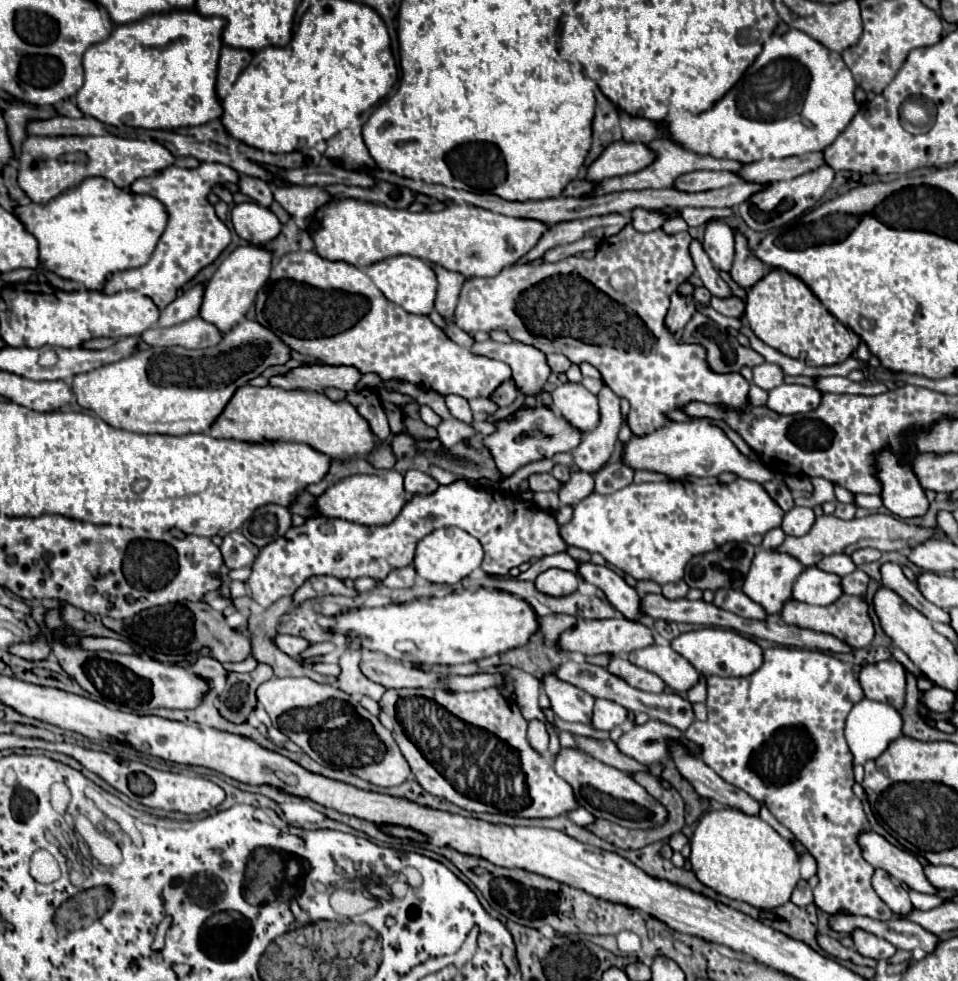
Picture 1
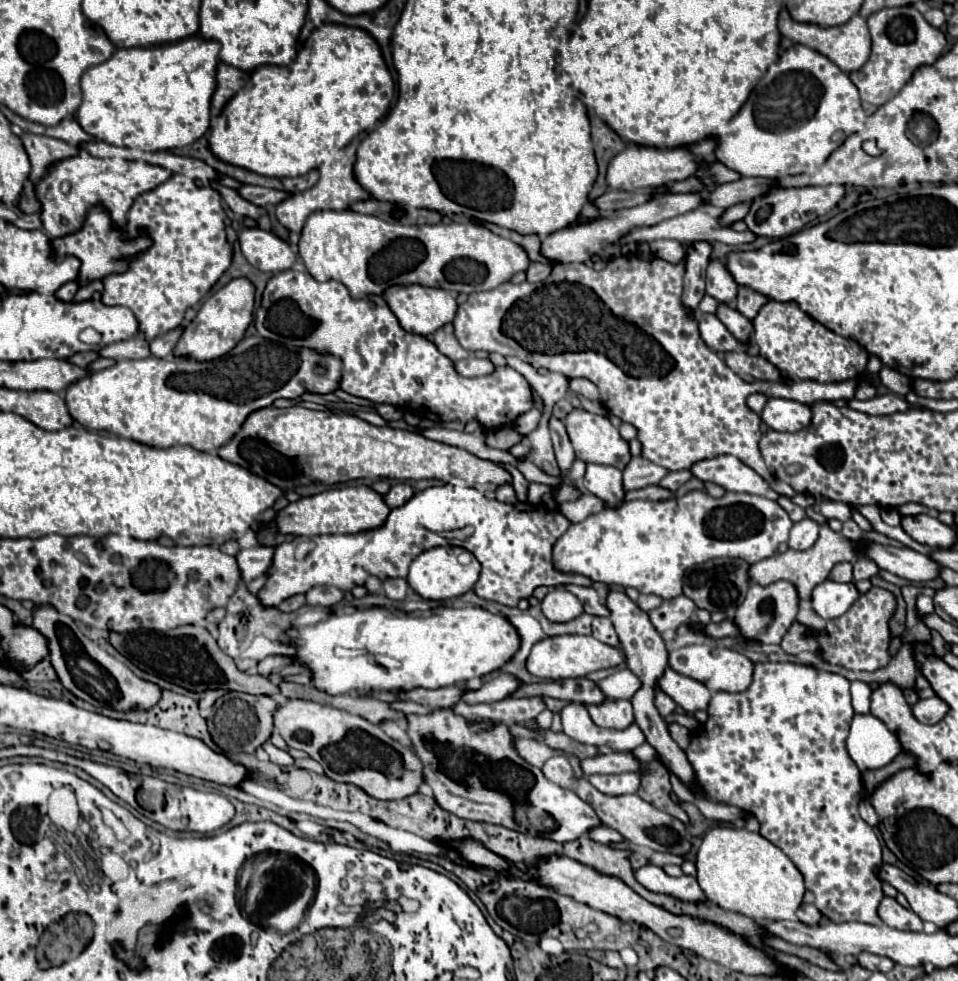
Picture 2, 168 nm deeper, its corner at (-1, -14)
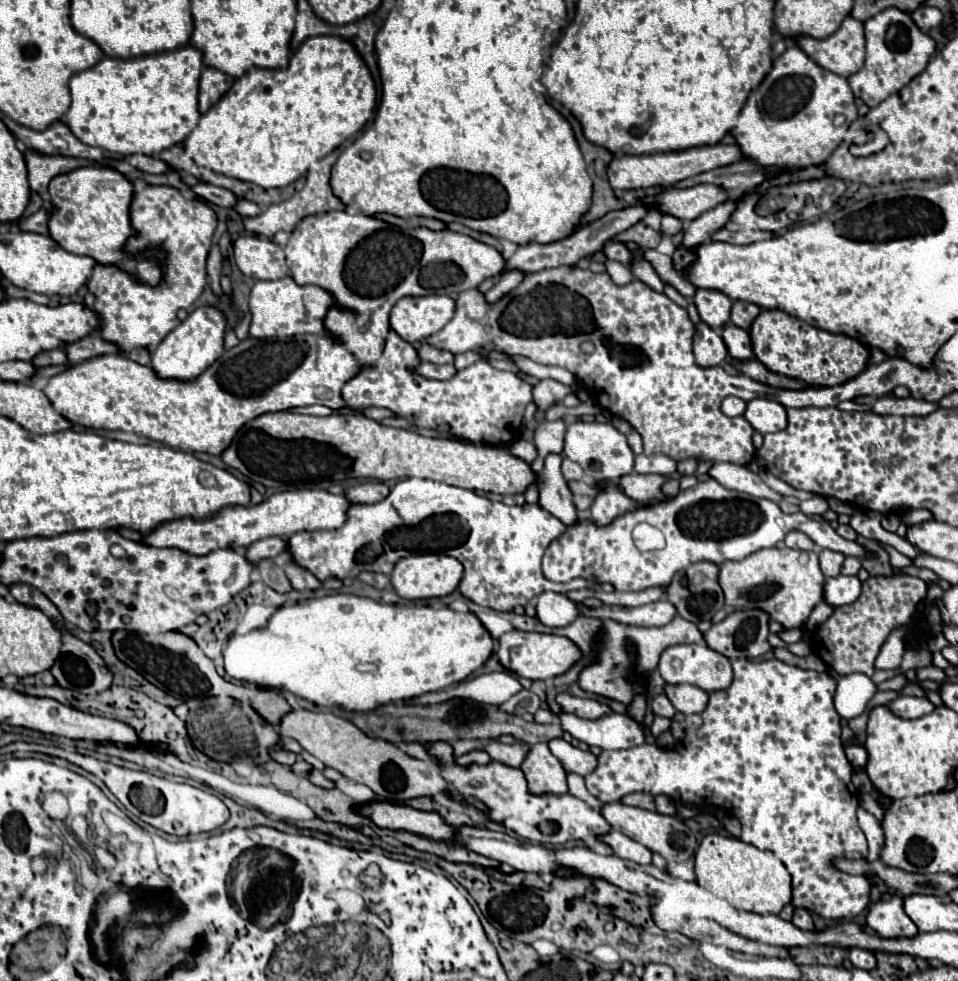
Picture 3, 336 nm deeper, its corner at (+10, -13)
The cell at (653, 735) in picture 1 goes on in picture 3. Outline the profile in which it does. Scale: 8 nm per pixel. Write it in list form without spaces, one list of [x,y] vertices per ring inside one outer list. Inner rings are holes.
[[[554,739],[548,745],[550,745],[550,751],[562,761],[564,769],[570,771],[570,773],[578,773],[578,775],[586,777],[598,765],[598,757],[596,755],[592,755],[590,751],[582,751],[578,747],[572,747],[564,739]]]

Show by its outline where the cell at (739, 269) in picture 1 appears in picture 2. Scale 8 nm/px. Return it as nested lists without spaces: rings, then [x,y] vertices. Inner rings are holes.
[[[739,288],[739,294],[737,294],[737,300],[735,300],[735,310],[739,310],[745,318],[753,320],[761,306],[767,302],[767,298],[763,294],[757,294],[755,290],[749,290],[749,288]]]

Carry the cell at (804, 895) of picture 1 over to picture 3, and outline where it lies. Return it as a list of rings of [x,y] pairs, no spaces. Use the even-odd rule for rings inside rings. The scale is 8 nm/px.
[[[794,909],[794,917],[792,917],[792,923],[800,929],[814,929],[812,925],[812,917],[806,909]]]

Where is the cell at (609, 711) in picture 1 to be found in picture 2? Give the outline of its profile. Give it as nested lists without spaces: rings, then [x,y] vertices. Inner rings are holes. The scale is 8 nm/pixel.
[[[609,700],[603,704],[587,706],[587,710],[589,710],[591,720],[597,726],[609,728],[609,730],[623,730],[635,722],[629,700]]]

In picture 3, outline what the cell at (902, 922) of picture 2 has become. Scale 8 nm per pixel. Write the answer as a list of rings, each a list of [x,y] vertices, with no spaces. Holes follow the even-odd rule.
[[[892,895],[890,901],[878,901],[870,905],[866,915],[866,925],[878,931],[882,937],[914,937],[918,927],[902,909],[902,899]]]

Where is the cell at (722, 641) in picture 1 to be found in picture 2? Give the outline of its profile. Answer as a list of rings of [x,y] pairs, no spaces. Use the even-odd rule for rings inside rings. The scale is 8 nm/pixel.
[[[709,642],[691,644],[691,646],[683,646],[683,648],[673,650],[669,654],[669,668],[673,668],[675,672],[679,672],[683,676],[699,680],[711,692],[719,692],[719,690],[723,690],[723,692],[741,692],[741,690],[749,688],[751,678],[753,678],[753,662],[747,656],[743,656],[735,650],[729,650],[729,648],[713,646]]]

